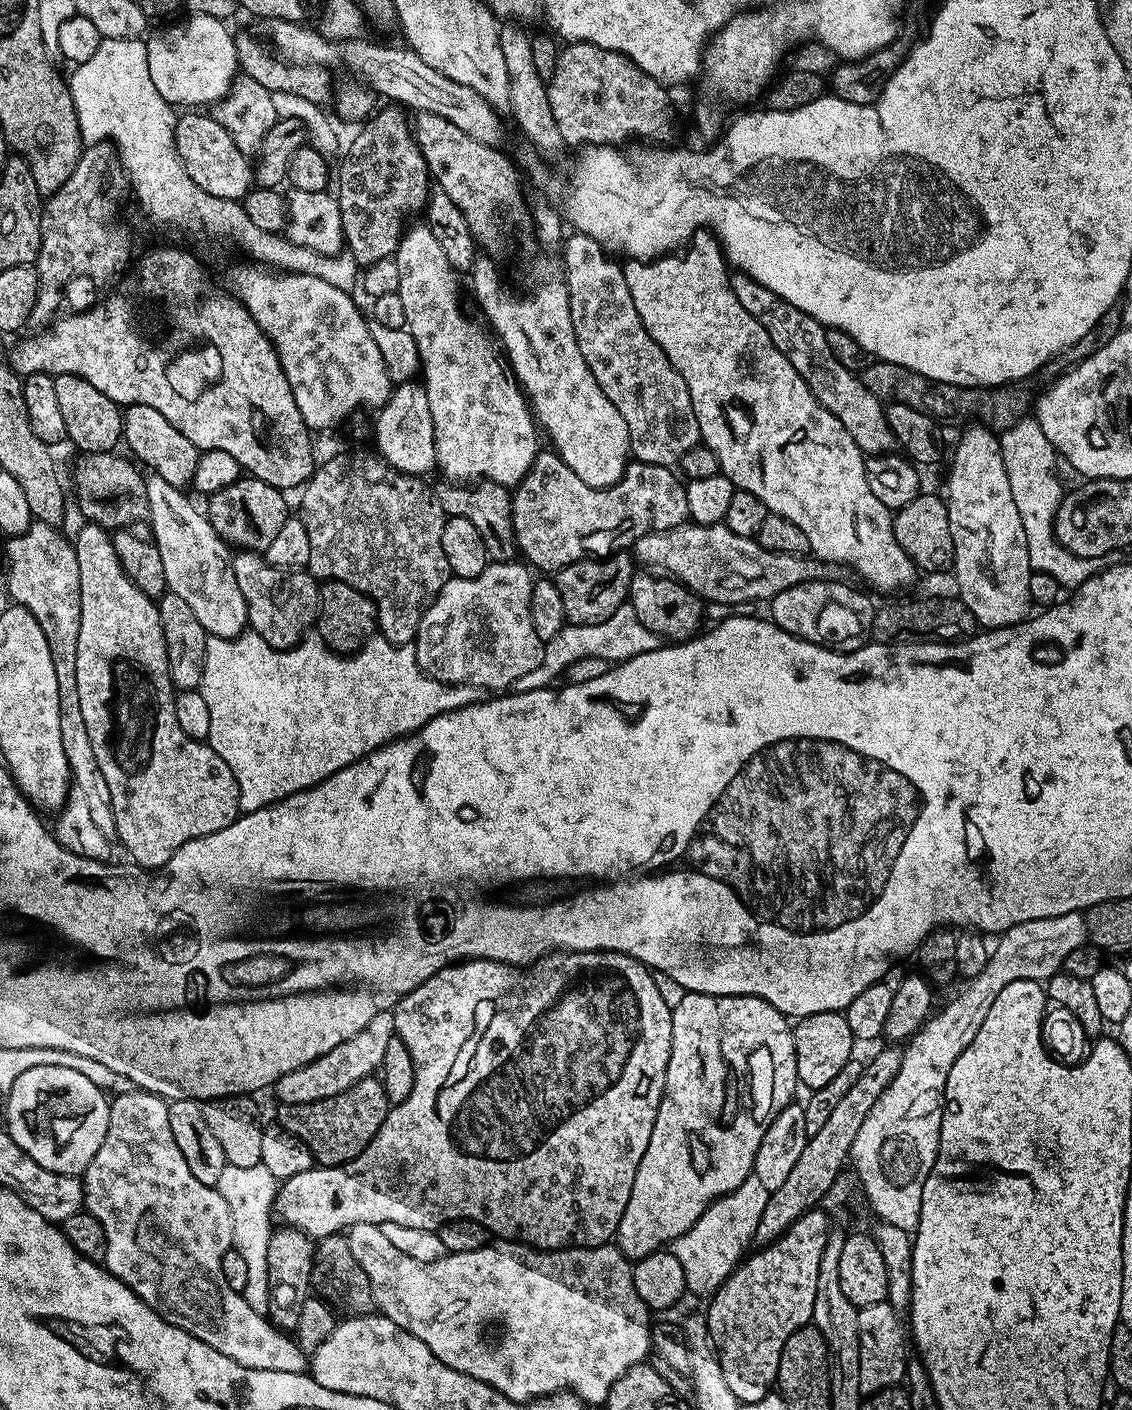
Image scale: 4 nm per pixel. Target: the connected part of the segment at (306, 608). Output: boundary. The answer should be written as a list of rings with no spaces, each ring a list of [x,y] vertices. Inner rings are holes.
[[[240,550],[233,555],[232,569],[234,570],[234,578],[238,578],[238,588],[242,590],[242,598],[246,598],[246,606],[248,607],[248,628],[258,633],[263,640],[271,646],[271,648],[292,648],[295,644],[305,639],[307,628],[311,629],[316,623],[316,614],[320,611],[320,584],[315,576],[307,570],[289,570],[287,568],[277,568],[274,564],[269,564],[267,559],[259,552],[249,552]]]

